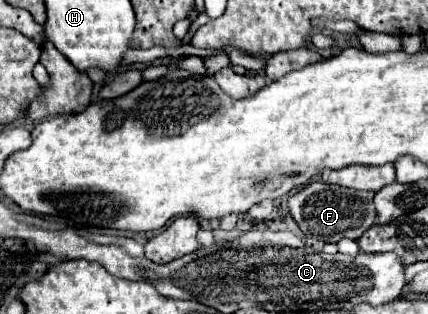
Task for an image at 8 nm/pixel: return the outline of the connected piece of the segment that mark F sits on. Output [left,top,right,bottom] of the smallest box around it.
[289,180,375,244]

